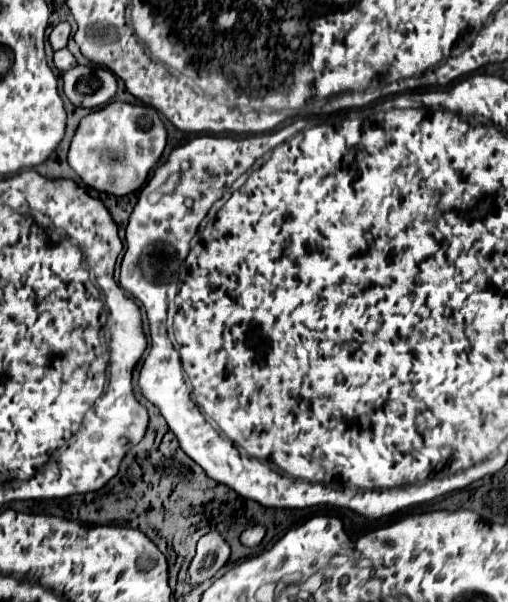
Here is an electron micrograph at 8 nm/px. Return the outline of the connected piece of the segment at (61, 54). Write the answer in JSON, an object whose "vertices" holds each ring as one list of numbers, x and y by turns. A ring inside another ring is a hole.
{"vertices":[[60,49,54,53,54,65,60,69,60,71,68,71,76,65,76,59,74,55,68,51,68,49]]}

